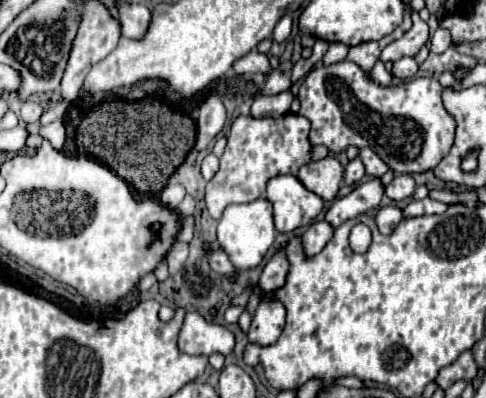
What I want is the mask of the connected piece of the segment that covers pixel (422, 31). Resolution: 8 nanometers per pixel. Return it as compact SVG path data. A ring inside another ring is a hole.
M413 12L413 26L411 26L411 30L405 32L399 40L395 40L389 46L385 46L385 50L381 52L379 60L395 62L395 60L399 60L403 56L415 56L419 52L419 48L427 42L427 38L429 38L427 24L419 18L417 12Z

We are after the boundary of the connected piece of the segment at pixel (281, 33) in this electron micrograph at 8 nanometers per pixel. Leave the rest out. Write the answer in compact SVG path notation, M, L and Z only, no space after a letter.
M287 12L287 14L283 14L281 20L277 22L277 26L275 26L275 30L273 30L273 40L275 40L275 42L283 42L283 40L289 36L289 32L291 32L291 14Z

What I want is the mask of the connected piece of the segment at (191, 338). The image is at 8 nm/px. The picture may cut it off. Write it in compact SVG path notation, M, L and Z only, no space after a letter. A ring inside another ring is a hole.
M187 312L177 336L177 344L185 354L211 356L215 352L229 354L235 346L235 338L225 326L209 322L197 312Z

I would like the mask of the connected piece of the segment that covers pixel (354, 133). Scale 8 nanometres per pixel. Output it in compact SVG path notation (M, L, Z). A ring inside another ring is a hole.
M343 60L331 66L313 68L307 74L307 78L299 88L299 102L301 102L299 114L311 122L309 132L311 144L323 144L333 154L343 152L347 146L357 148L369 146L393 172L415 174L433 170L433 166L441 162L441 158L449 152L449 146L453 144L453 118L449 118L449 112L443 108L441 92L443 86L437 82L437 78L413 78L397 86L381 86L375 84L369 78L369 72L361 70L355 62Z

